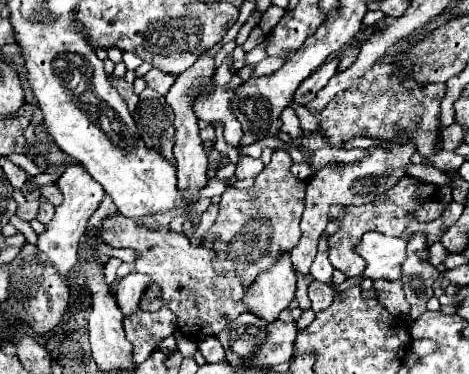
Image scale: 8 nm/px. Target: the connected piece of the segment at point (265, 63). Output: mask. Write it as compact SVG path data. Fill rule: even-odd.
M289 52L286 59L278 57L267 57L257 63L254 68L254 77L268 76L275 73L282 65L294 55L295 52Z

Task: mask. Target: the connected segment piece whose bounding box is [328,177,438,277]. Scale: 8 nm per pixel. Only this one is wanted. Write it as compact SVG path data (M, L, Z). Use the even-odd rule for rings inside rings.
M404 177L396 183L394 189L390 189L384 195L376 197L376 201L372 201L372 203L366 203L366 205L360 205L360 207L354 207L354 205L350 205L350 207L332 207L330 219L340 219L338 233L328 237L328 245L330 245L328 253L330 253L332 267L340 269L346 277L362 275L364 259L358 253L354 253L354 247L360 243L360 237L368 231L378 231L378 233L384 233L384 235L398 233L400 219L414 221L414 209L420 207L424 201L432 199L434 191L436 191L436 199L438 199L438 187L434 187L430 183L424 183L420 179L414 179L414 177Z

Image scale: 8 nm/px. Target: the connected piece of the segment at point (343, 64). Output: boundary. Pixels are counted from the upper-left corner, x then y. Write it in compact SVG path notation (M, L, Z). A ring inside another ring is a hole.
M348 45L348 47L344 49L344 53L342 53L343 58L338 67L339 72L348 69L348 67L350 67L350 65L356 60L358 54L359 54L358 47L350 47L350 45Z

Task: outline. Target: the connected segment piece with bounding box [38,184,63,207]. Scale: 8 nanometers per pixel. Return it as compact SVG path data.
M55 184L40 186L38 189L42 195L48 199L55 207L59 206L62 203L62 193Z

